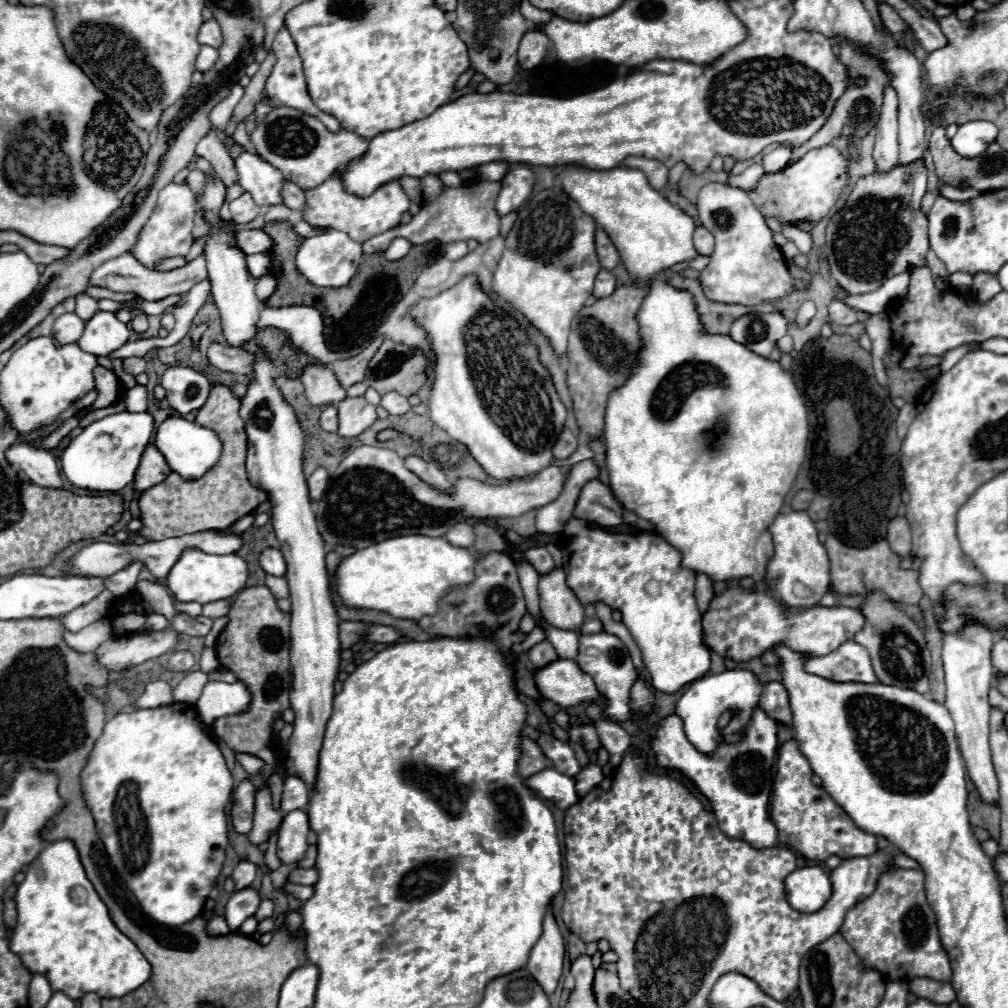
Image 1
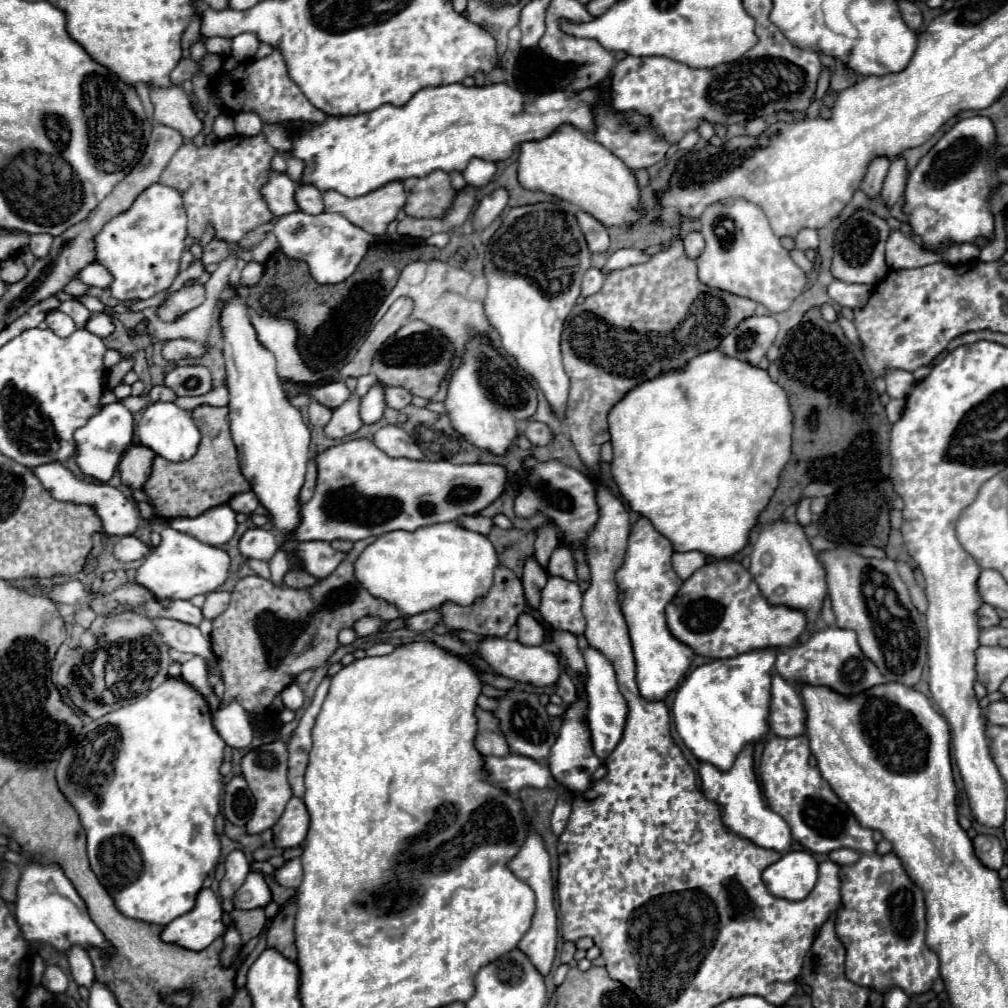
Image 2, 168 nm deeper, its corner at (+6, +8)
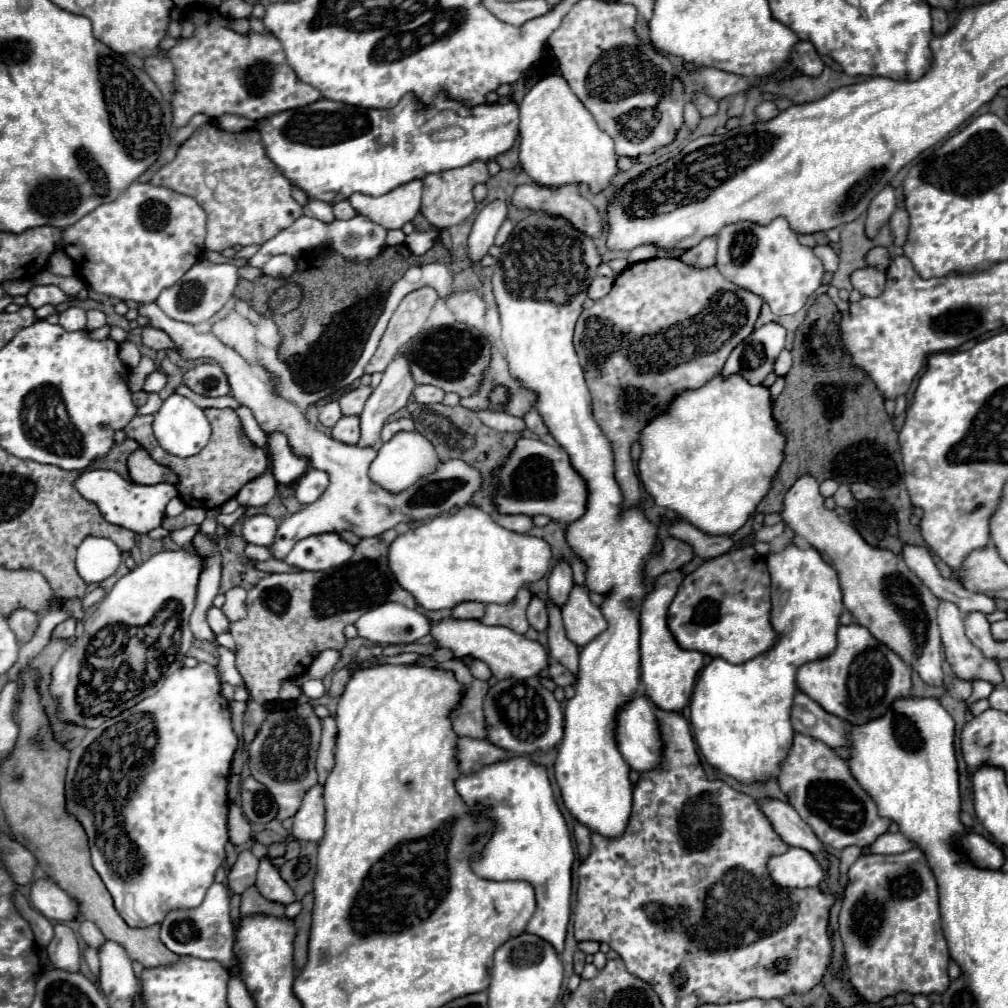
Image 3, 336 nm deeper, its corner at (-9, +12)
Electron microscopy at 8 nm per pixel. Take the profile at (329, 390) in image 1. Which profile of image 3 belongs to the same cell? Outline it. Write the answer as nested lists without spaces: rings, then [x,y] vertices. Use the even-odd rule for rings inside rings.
[[[360,386],[356,390],[350,390],[346,392],[338,402],[340,402],[340,408],[342,408],[342,414],[344,416],[360,416],[362,408],[364,408],[364,402],[368,400],[372,388],[370,386]]]

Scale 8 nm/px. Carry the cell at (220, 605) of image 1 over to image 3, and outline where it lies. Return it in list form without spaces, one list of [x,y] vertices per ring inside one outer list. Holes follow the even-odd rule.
[[[230,588],[226,592],[226,602],[222,606],[222,612],[232,622],[242,620],[246,616],[246,590],[244,588]]]

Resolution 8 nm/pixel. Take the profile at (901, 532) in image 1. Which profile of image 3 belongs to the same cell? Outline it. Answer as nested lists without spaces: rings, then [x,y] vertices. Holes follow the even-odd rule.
[[[942,600],[938,608],[938,626],[946,660],[960,680],[986,680],[994,686],[1004,682],[1002,672],[994,660],[984,660],[984,654],[966,638],[962,614],[956,604]]]

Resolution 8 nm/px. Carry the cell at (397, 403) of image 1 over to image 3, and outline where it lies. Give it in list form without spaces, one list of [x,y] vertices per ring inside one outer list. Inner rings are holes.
[[[416,386],[414,388],[414,400],[420,404],[442,402],[444,396],[446,396],[446,392],[442,388],[436,388],[436,386]]]

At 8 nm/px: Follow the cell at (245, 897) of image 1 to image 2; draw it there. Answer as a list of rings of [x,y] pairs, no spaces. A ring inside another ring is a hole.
[[[249,872],[245,884],[235,892],[233,906],[237,910],[251,910],[251,908],[263,908],[271,900],[269,886],[259,872]]]

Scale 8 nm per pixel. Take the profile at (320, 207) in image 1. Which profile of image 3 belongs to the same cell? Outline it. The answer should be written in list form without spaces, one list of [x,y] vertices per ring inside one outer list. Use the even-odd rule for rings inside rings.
[[[412,180],[378,198],[366,194],[352,194],[348,200],[358,214],[374,220],[386,230],[394,230],[402,228],[420,212],[420,198],[422,180]]]

